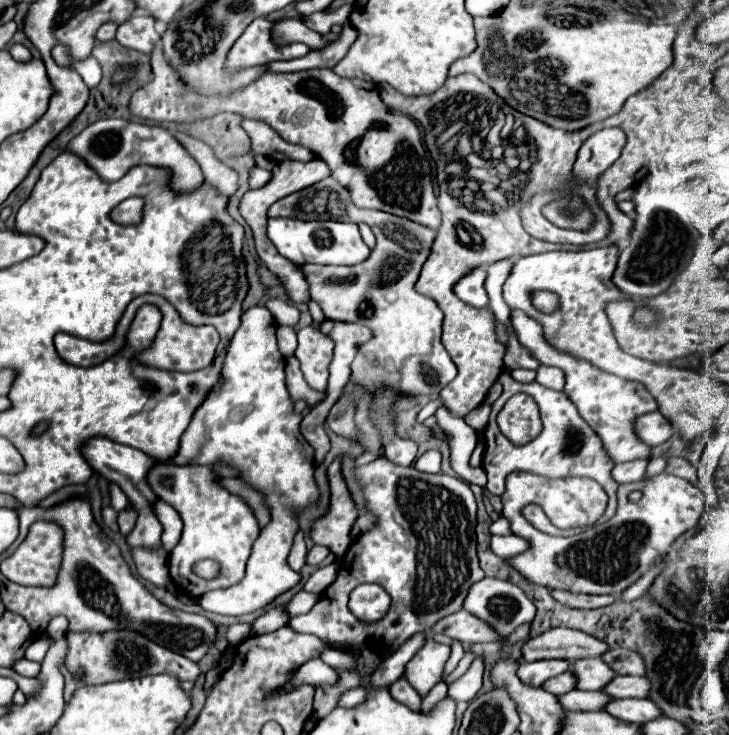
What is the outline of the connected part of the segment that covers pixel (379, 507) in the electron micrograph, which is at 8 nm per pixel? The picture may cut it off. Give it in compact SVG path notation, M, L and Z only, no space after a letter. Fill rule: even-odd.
M379 456L377 460L363 466L355 466L355 478L361 484L365 496L365 508L369 514L375 516L375 522L367 532L363 532L353 540L351 548L345 552L345 556L339 562L339 572L335 582L323 592L319 602L313 606L313 610L303 616L291 618L289 626L299 634L315 634L327 642L341 642L341 644L345 642L355 646L363 644L369 636L373 636L381 638L391 650L395 650L415 632L429 632L443 616L459 612L463 608L463 600L469 588L485 576L485 572L479 566L475 550L477 502L467 482L447 474L417 472L413 466L399 466L385 456ZM365 582L381 584L393 600L391 612L383 620L379 620L379 624L373 626L355 620L355 616L347 608L351 590L355 590L359 584ZM389 624L397 626L397 638L387 638Z

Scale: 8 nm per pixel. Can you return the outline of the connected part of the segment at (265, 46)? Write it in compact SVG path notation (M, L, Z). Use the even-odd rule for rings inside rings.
M255 18L231 48L227 56L227 70L235 72L239 68L261 66L273 60L293 60L309 52L309 46L305 44L289 44L283 48L275 46L271 42L271 30L274 25L274 21Z

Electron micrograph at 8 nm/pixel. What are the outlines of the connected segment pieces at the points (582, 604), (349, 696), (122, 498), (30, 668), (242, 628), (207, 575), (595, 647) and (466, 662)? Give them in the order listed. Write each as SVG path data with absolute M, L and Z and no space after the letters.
M551 590L551 596L569 608L601 608L611 604L613 596L593 596L593 594L575 594L567 590Z
M351 688L351 690L347 690L343 696L339 696L339 706L345 706L345 708L349 708L349 706L353 706L353 704L359 704L359 700L363 700L363 696L361 694L365 694L361 688Z
M111 484L109 486L109 498L111 498L111 508L121 512L123 508L127 508L131 502L127 500L127 496L123 494L123 490L117 486L117 484Z
M19 660L19 664L15 664L15 672L19 672L19 674L23 674L23 676L29 676L29 678L33 678L37 672L39 672L39 664L37 662L29 662L29 660Z
M231 624L231 626L217 626L217 628L219 628L219 636L223 636L225 640L231 640L235 644L245 640L251 630L249 624Z
M203 560L203 562L199 562L195 568L193 567L193 570L195 570L198 576L209 580L219 574L219 564L215 564L215 562L211 562L211 560Z
M551 628L535 638L529 638L523 648L521 656L525 662L547 660L547 658L563 658L575 662L587 656L601 656L609 646L581 630L573 628Z
M465 652L465 656L463 656L463 660L459 662L459 666L453 670L453 674L449 674L449 678L447 678L447 682L453 682L455 678L459 678L469 666L471 666L471 662L475 660L475 654L473 652Z

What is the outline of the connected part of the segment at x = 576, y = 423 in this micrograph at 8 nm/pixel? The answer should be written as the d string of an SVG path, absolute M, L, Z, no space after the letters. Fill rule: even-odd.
M503 370L503 374L499 376L499 382L503 386L503 392L493 402L491 418L489 418L489 424L485 428L485 456L483 456L483 470L487 472L487 486L485 488L491 494L501 496L503 494L503 480L511 472L531 472L537 476L587 476L587 478L595 480L597 484L601 484L603 490L607 490L609 504L607 504L607 510L605 510L601 520L609 520L615 514L615 506L617 506L617 496L615 496L617 482L613 478L611 478L609 486L605 482L605 476L611 476L613 460L607 456L607 450L603 448L603 442L599 440L599 436L577 414L577 408L571 404L571 400L567 400L565 392L549 390L537 382L529 382L529 384L517 382L511 378L509 370ZM517 392L525 392L537 402L539 412L541 412L541 420L543 420L543 432L539 434L539 438L535 438L527 446L511 444L501 434L501 430L495 422L503 404L509 400L509 396L513 396Z

